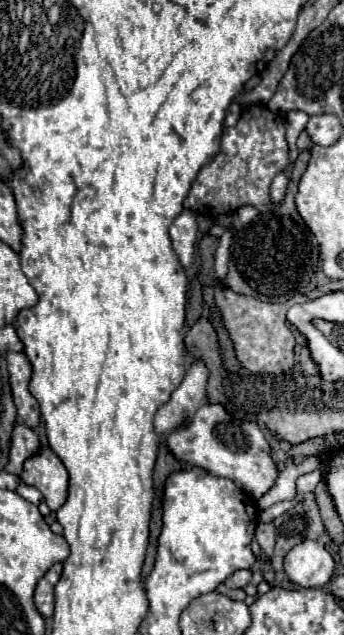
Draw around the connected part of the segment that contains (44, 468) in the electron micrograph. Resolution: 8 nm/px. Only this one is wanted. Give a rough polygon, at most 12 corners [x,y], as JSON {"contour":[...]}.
{"contour":[[47,446],[25,462],[21,480],[53,512],[67,502],[69,474]]}

